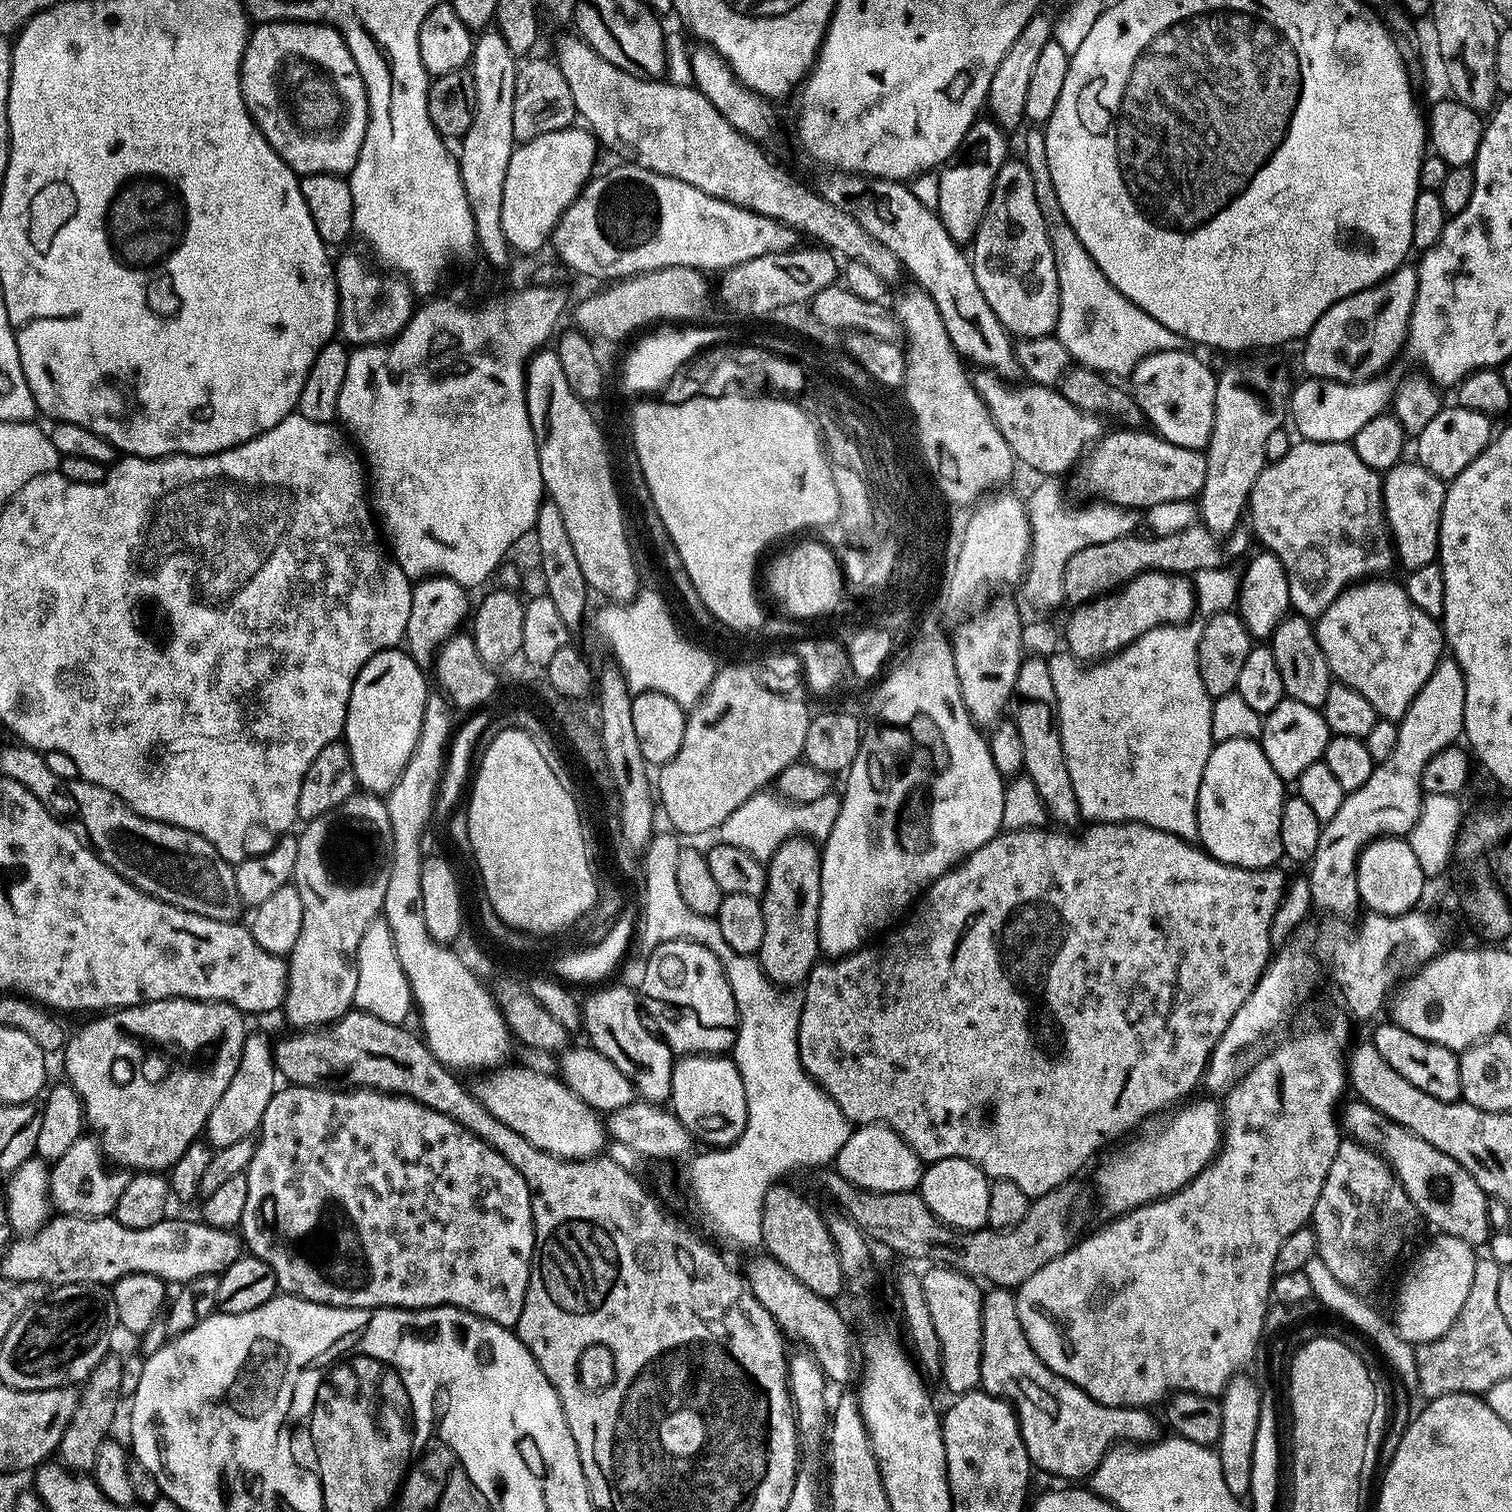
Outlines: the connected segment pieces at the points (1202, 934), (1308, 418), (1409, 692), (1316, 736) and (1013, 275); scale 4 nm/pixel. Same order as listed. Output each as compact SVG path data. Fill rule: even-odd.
M1092 822L1087 825L1081 836L1072 836L1071 831L1056 830L1060 832L1048 832L1044 828L1017 828L1015 830L1001 831L990 842L986 842L978 850L968 853L963 861L942 874L931 884L927 885L926 891L919 897L918 903L911 909L912 917L908 924L904 924L892 937L888 944L880 944L877 948L864 946L849 956L839 958L821 959L810 970L808 979L803 985L802 1007L800 1009L800 1061L807 1070L809 1076L827 1092L830 1098L846 1114L846 1118L853 1125L863 1126L865 1124L887 1124L900 1135L908 1145L920 1155L921 1161L931 1162L934 1160L945 1160L946 1158L962 1158L976 1164L984 1175L997 1180L1009 1180L1014 1186L1022 1189L1022 1194L1029 1198L1035 1198L1042 1194L1050 1194L1058 1186L1062 1186L1068 1180L1073 1179L1084 1168L1084 1163L1103 1146L1104 1140L1112 1140L1131 1128L1136 1128L1147 1116L1168 1108L1171 1104L1179 1105L1183 1096L1188 1096L1197 1087L1201 1087L1204 1079L1204 1071L1208 1068L1208 1060L1212 1056L1214 1046L1226 1034L1226 1026L1230 1026L1230 1018L1242 1010L1242 1002L1250 998L1254 986L1262 978L1262 974L1268 968L1268 962L1274 955L1274 947L1271 944L1271 926L1274 922L1275 912L1279 908L1280 901L1284 897L1286 889L1286 877L1279 872L1279 867L1270 868L1235 868L1233 864L1224 864L1208 855L1203 847L1195 843L1183 840L1169 832L1158 830L1154 826L1145 824L1106 824L1103 822Z
M1304 378L1292 389L1290 397L1290 420L1296 423L1299 434L1305 440L1314 442L1351 442L1370 422L1370 418L1385 415L1392 399L1393 389L1388 388L1384 378L1358 380L1355 384L1343 384L1337 380Z
M1372 578L1352 585L1341 596L1334 598L1321 616L1315 617L1314 627L1318 646L1322 646L1322 654L1326 654L1333 677L1339 683L1358 690L1358 694L1374 706L1377 717L1399 722L1410 702L1414 702L1418 690L1426 686L1430 674L1436 669L1436 663L1445 651L1446 641L1441 625L1434 617L1418 610L1418 606L1410 602L1403 583L1395 584L1388 579L1392 578Z
M1285 698L1263 717L1258 739L1266 758L1270 758L1270 766L1274 766L1281 780L1294 782L1302 770L1306 770L1306 766L1314 766L1314 762L1323 760L1330 733L1321 709L1306 706L1306 702Z
M1008 158L998 170L988 208L970 244L970 259L978 287L1007 332L1016 338L1055 333L1059 286L1054 250L1035 201L1034 181L1023 159Z

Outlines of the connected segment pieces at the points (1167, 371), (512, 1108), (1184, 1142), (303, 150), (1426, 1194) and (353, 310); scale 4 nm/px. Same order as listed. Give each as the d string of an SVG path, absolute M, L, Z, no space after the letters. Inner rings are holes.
M1175 348L1142 358L1132 371L1130 391L1140 405L1143 419L1153 424L1149 425L1156 435L1174 446L1204 450L1214 426L1217 373L1211 372L1194 353L1188 351Z
M521 1066L508 1067L491 1069L490 1074L485 1075L488 1077L484 1084L474 1088L478 1102L482 1102L498 1122L506 1122L506 1126L522 1134L526 1142L562 1160L590 1160L605 1151L606 1124L601 1113L582 1102L559 1075L538 1074Z
M1198 1100L1186 1108L1181 1107L1169 1128L1161 1130L1157 1136L1149 1140L1140 1140L1133 1148L1108 1160L1096 1172L1096 1188L1104 1199L1104 1208L1112 1212L1113 1217L1123 1216L1125 1212L1133 1212L1144 1204L1152 1204L1166 1196L1172 1196L1179 1188L1185 1188L1207 1164L1216 1159L1222 1143L1222 1108L1212 1100Z
M299 19L270 20L257 23L251 29L244 57L240 59L240 85L242 86L244 101L248 107L248 113L252 116L252 121L260 127L261 134L270 142L272 149L292 167L293 172L297 174L307 174L309 172L347 174L356 165L356 159L362 150L362 142L366 134L366 126L368 125L368 95L366 94L366 86L343 36L335 28L324 22L300 23Z
M1356 1098L1353 1101L1353 1104L1345 1103L1342 1108L1343 1131L1365 1148L1384 1157L1421 1217L1427 1223L1429 1220L1437 1233L1453 1235L1473 1246L1487 1245L1490 1237L1487 1204L1490 1197L1484 1193L1482 1186L1478 1186L1478 1182L1474 1182L1474 1178L1470 1178L1467 1170L1458 1166L1450 1154L1442 1154L1442 1150L1430 1146L1430 1142L1418 1134L1387 1120L1363 1100Z
M348 252L341 260L337 259L334 267L336 289L340 295L339 335L344 335L343 339L352 346L395 340L396 335L410 322L414 311L414 293L408 281L391 271L371 268L356 252Z

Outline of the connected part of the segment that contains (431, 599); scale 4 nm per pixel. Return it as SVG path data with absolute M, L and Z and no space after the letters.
M425 576L413 583L410 618L406 622L403 643L414 663L421 666L431 665L436 659L436 653L445 642L451 636L457 635L463 629L460 628L463 624L465 627L470 616L468 596L470 596L469 589L463 588L458 582L445 576Z

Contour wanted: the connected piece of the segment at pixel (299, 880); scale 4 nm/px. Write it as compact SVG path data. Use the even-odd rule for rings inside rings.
M353 794L349 800L342 802L334 810L322 814L318 818L307 821L303 825L304 833L298 836L298 862L294 866L292 880L296 885L298 894L302 894L302 931L298 933L298 942L294 942L294 950L288 953L286 963L288 965L288 989L284 995L282 1013L288 1019L289 1029L315 1030L321 1026L327 1026L334 1020L339 1020L346 1013L353 1011L356 999L354 990L358 990L358 966L356 965L356 951L362 942L362 934L366 934L373 920L381 915L386 898L386 886L390 882L390 866L394 854L394 834L390 830L390 814L387 803L376 794Z

